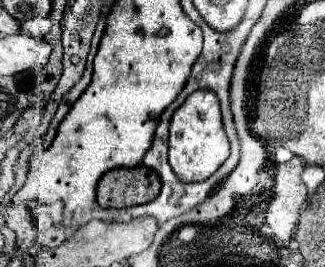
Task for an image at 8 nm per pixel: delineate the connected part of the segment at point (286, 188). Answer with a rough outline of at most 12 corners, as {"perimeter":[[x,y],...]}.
{"perimeter":[[294,156],[276,172],[266,224],[290,240],[308,198],[304,160]]}

